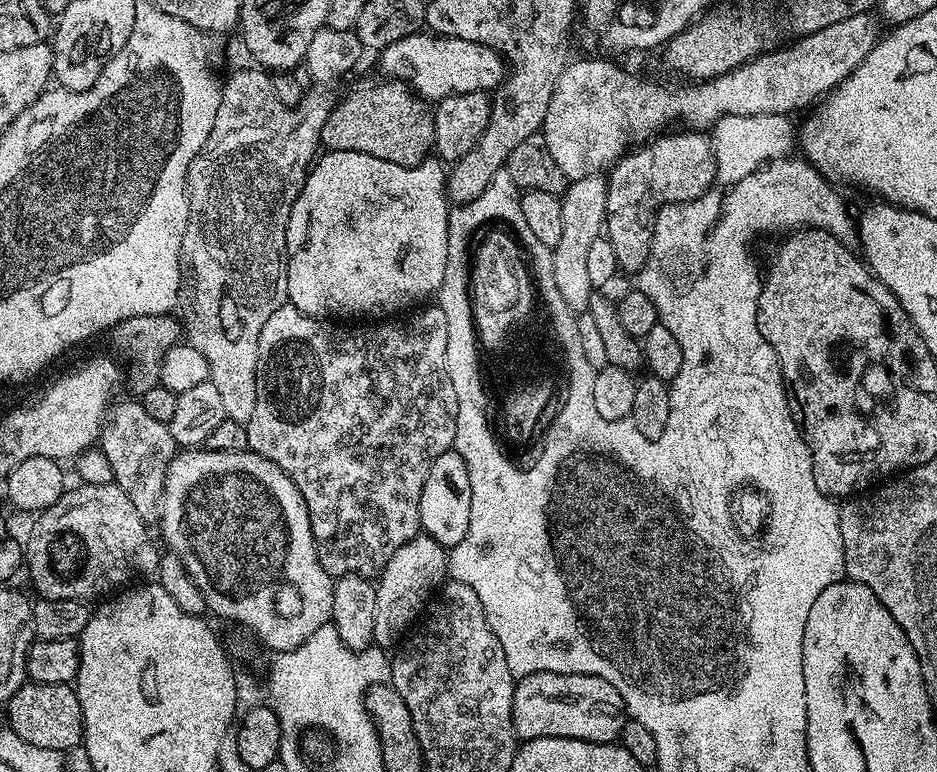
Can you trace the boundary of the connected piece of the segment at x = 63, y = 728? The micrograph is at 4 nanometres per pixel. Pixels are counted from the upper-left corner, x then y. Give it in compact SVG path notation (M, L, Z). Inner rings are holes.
M25 682L7 701L11 731L26 742L67 753L84 739L84 718L78 694L72 684L34 684Z

